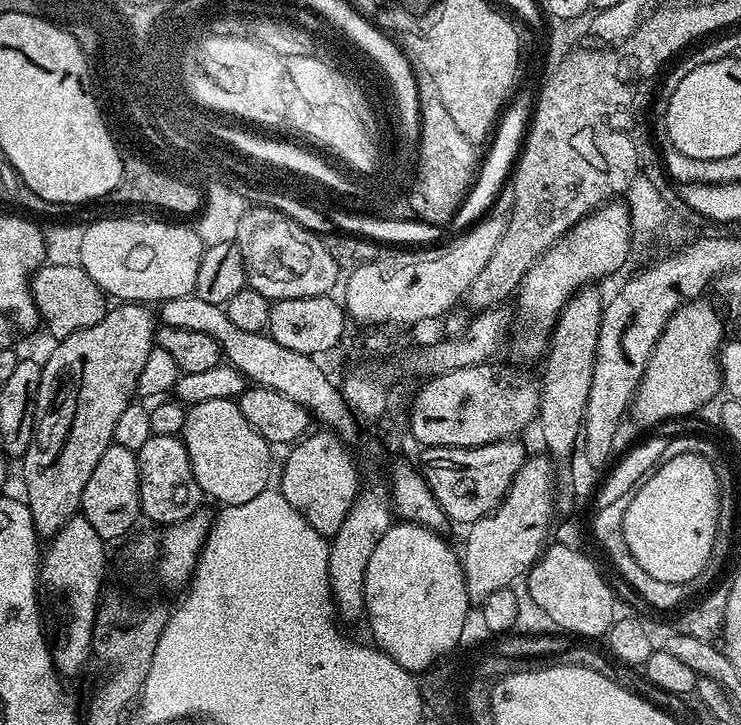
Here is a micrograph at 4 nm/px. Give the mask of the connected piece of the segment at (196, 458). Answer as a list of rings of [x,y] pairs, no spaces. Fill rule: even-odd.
[[[210,398],[210,402],[191,405],[185,414],[182,439],[198,486],[205,497],[213,496],[217,505],[250,502],[250,498],[258,498],[258,494],[269,491],[268,479],[274,476],[273,445],[246,422],[236,400]]]

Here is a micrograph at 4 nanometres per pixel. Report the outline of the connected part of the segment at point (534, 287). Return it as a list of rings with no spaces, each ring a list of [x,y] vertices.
[[[609,202],[600,205],[596,211],[589,216],[585,216],[573,226],[573,228],[560,237],[555,244],[551,244],[541,255],[539,260],[533,262],[530,270],[520,282],[518,291],[515,293],[516,308],[514,314],[517,322],[514,328],[514,340],[516,336],[516,352],[524,360],[532,360],[535,356],[543,357],[549,347],[549,336],[559,318],[560,311],[576,292],[585,286],[591,285],[592,280],[599,276],[608,276],[611,272],[616,272],[624,264],[624,259],[628,256],[628,250],[633,249],[631,220],[628,214],[627,203]]]

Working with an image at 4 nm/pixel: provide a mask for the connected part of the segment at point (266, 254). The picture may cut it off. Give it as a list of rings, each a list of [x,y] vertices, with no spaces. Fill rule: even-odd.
[[[249,207],[238,222],[234,241],[248,267],[247,287],[282,300],[329,295],[340,269],[326,250],[323,239],[278,209],[254,207],[258,208]]]

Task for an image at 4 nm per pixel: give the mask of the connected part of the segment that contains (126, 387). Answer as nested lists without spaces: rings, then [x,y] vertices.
[[[140,302],[115,305],[98,325],[87,327],[86,330],[59,341],[41,365],[42,382],[38,382],[33,440],[22,458],[23,495],[34,518],[37,537],[56,536],[58,530],[62,530],[62,526],[66,526],[66,522],[77,515],[82,502],[82,490],[86,490],[86,481],[90,479],[90,474],[94,474],[94,466],[98,466],[102,454],[106,454],[106,450],[116,439],[118,418],[122,418],[122,410],[133,403],[137,395],[138,374],[142,372],[147,355],[155,345],[158,324],[155,313],[147,308],[147,305]]]

